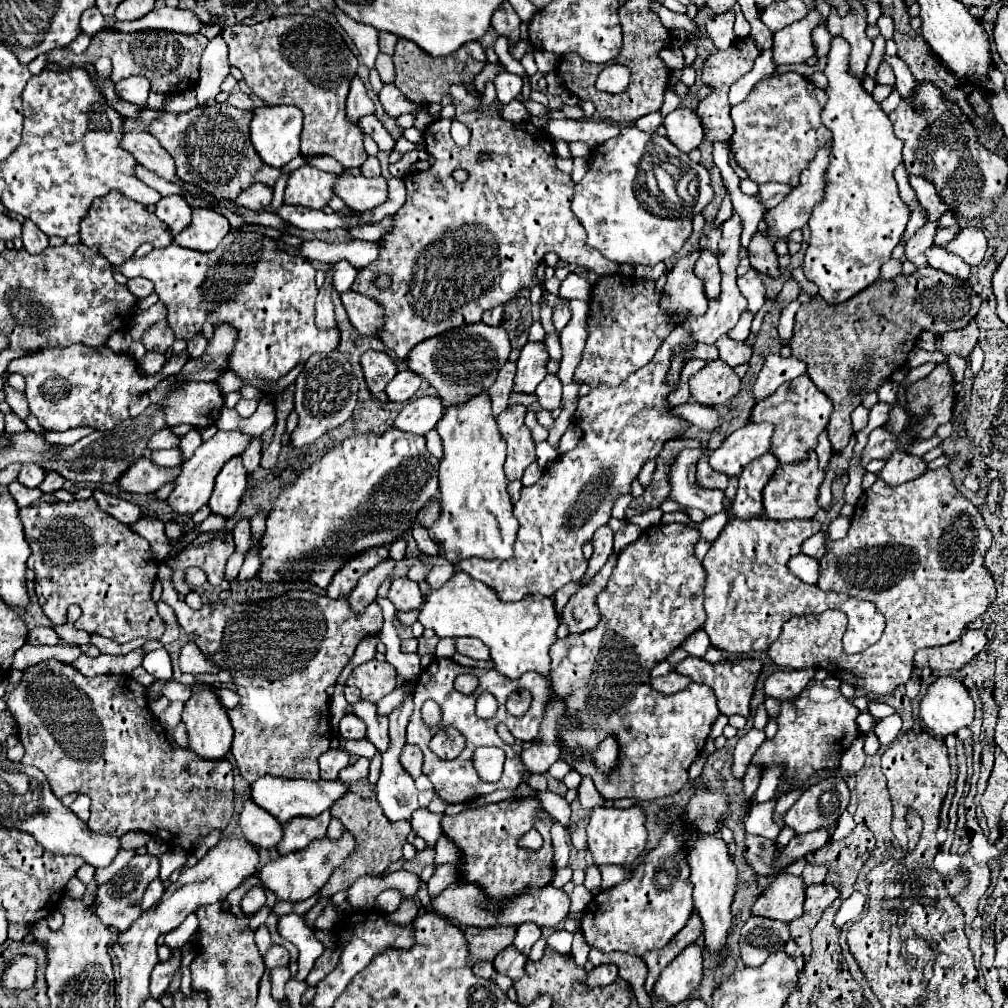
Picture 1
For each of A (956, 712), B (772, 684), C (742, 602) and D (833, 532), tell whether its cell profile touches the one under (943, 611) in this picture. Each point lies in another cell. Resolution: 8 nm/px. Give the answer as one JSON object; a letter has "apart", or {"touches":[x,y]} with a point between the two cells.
{"A":"apart","B":{"touches":[798,669]},"C":{"touches":[846,619]},"D":{"touches":[844,535]}}

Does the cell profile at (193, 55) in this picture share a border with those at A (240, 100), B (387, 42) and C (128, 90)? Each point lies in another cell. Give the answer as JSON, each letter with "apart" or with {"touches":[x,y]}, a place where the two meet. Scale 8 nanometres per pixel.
{"A":"apart","B":"apart","C":{"touches":[137,74]}}

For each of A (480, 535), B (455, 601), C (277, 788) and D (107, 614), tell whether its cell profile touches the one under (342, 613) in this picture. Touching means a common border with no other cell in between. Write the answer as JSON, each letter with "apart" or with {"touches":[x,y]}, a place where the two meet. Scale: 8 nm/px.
{"A":"apart","B":"apart","C":{"touches":[284,777]},"D":{"touches":[157,570]}}

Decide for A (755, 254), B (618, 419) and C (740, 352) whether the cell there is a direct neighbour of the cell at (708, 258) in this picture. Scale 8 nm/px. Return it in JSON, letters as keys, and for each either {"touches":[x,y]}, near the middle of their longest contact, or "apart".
{"A":"apart","B":{"touches":[720,278]},"C":"apart"}

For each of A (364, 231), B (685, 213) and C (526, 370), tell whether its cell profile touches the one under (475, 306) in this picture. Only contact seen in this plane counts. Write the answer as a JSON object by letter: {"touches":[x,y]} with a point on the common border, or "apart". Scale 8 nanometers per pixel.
{"A":{"touches":[390,229]},"B":{"touches":[586,233]},"C":"apart"}

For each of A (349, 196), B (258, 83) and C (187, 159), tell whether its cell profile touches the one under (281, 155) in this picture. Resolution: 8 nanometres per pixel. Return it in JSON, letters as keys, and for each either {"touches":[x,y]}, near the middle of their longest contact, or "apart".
{"A":"apart","B":{"touches":[302,119]},"C":{"touches":[255,148]}}

